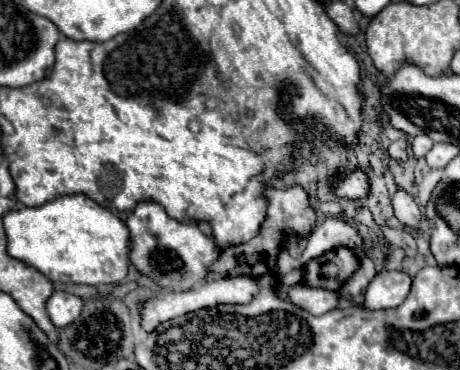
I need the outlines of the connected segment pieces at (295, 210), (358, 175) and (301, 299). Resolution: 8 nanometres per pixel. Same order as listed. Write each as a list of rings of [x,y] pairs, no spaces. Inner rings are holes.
[[[294,186],[290,190],[268,188],[266,198],[268,198],[268,218],[262,224],[260,234],[256,238],[252,238],[252,242],[246,242],[246,244],[240,244],[240,246],[230,246],[230,248],[222,250],[218,262],[212,266],[212,272],[220,274],[220,276],[238,276],[238,274],[262,276],[264,272],[272,270],[270,262],[272,262],[272,258],[278,256],[280,248],[284,246],[284,240],[286,240],[284,234],[298,232],[300,236],[306,236],[310,232],[316,214],[308,204],[308,194],[300,186]],[[258,262],[264,262],[268,268],[254,268],[254,264],[258,264]]]
[[[356,170],[352,176],[344,178],[338,182],[338,186],[334,188],[334,194],[340,198],[352,198],[352,200],[362,200],[368,192],[368,176],[362,170]]]
[[[298,284],[292,286],[288,290],[288,300],[296,306],[300,306],[302,310],[320,316],[326,314],[330,310],[336,308],[338,304],[338,294],[334,290],[326,290],[326,288],[310,288],[306,284]]]

